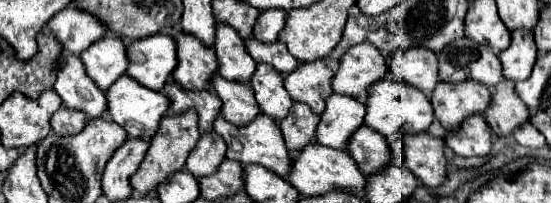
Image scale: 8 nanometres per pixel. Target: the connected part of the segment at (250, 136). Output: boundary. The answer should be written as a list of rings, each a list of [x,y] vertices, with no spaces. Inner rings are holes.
[[[259,114],[259,118],[255,118],[255,122],[249,122],[247,126],[231,126],[231,122],[227,122],[225,118],[217,118],[213,122],[213,130],[217,134],[221,134],[227,142],[227,158],[245,164],[261,164],[265,168],[269,168],[271,172],[279,174],[281,178],[287,178],[289,170],[291,170],[291,158],[287,152],[287,146],[283,142],[281,130],[277,126],[277,122],[265,114]]]

